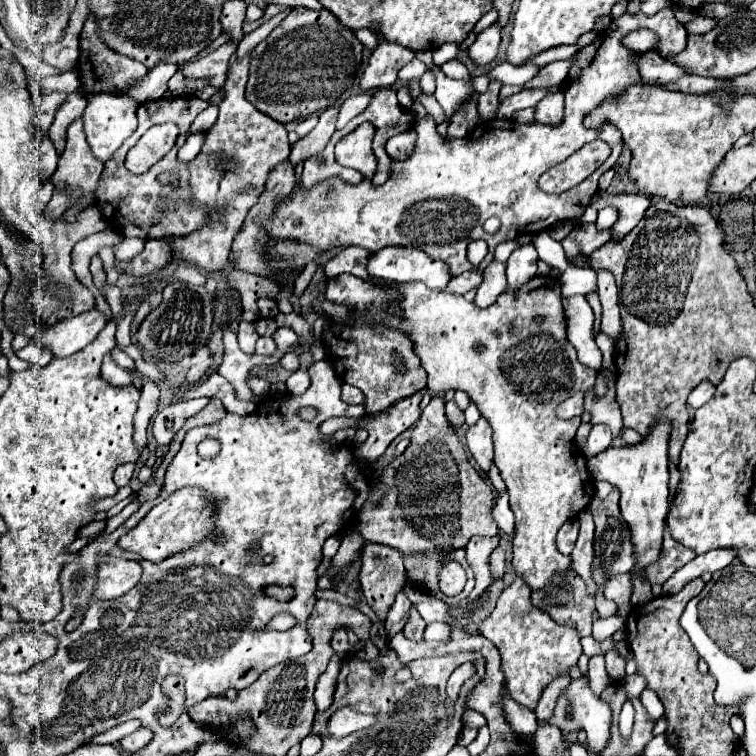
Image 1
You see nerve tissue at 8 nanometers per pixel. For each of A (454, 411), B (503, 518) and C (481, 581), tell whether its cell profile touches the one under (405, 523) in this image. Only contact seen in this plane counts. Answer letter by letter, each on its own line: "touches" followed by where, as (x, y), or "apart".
A: touches (447, 417)
B: touches (491, 515)
C: touches (480, 535)

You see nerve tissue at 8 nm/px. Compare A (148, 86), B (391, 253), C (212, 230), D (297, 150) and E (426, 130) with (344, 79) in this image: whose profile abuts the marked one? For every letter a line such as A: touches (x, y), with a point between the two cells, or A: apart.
A: apart
B: apart
C: touches (251, 102)
D: touches (327, 108)
E: apart

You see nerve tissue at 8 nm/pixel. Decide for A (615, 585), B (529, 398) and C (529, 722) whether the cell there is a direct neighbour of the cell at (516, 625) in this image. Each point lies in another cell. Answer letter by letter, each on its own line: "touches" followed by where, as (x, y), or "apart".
A: apart
B: touches (525, 582)
C: touches (516, 702)

